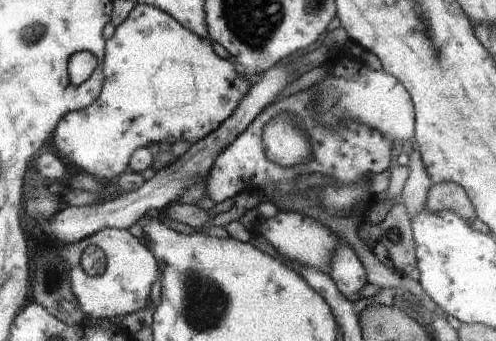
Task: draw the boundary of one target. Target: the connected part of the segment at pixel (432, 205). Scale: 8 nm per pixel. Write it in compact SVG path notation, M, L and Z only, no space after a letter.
M441 182L429 189L426 210L427 213L451 211L468 224L472 224L477 218L476 211L471 200L467 197L465 189L453 182Z

